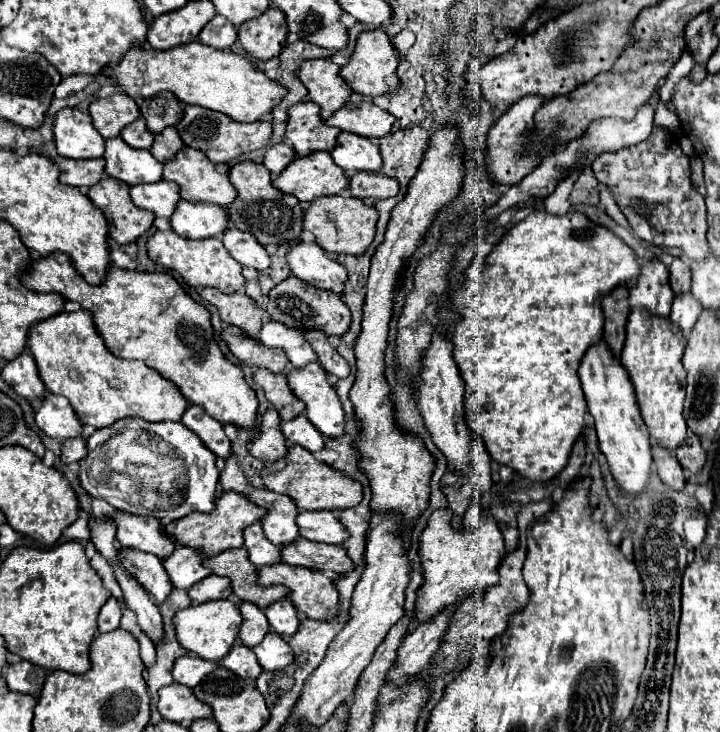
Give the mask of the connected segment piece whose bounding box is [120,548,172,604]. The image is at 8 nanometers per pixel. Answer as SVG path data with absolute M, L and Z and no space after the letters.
M120 548L120 556L124 568L154 596L154 602L162 604L170 596L172 582L168 582L168 572L156 556L132 548Z

